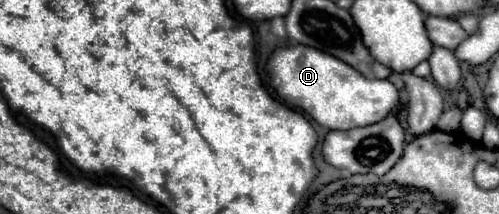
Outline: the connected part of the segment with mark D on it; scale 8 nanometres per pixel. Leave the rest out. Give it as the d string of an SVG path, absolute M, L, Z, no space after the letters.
M288 45L276 49L266 71L272 79L272 87L290 107L304 111L328 129L366 127L386 119L400 105L400 93L388 79L366 79L354 67L348 67L348 63L314 47Z

